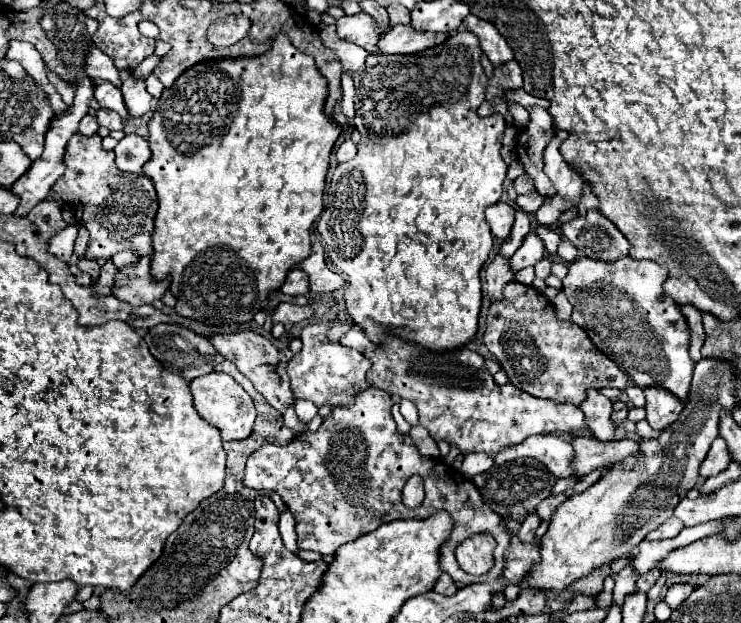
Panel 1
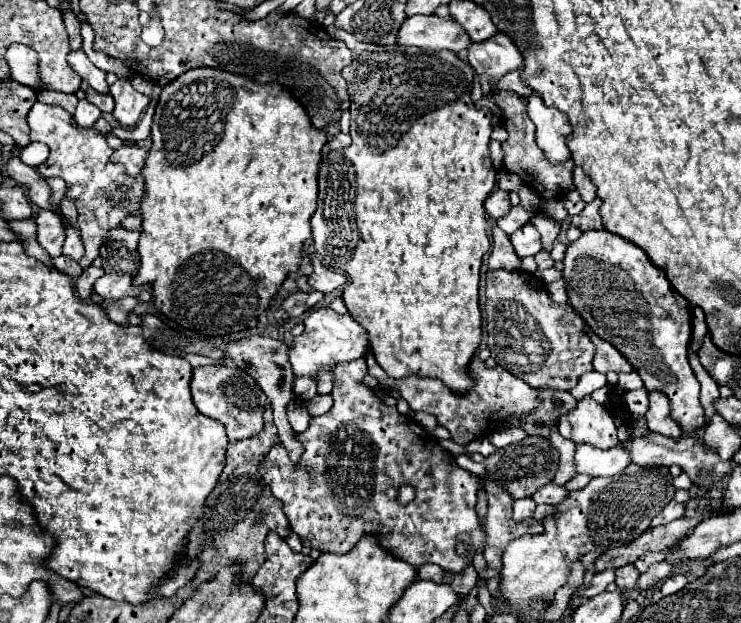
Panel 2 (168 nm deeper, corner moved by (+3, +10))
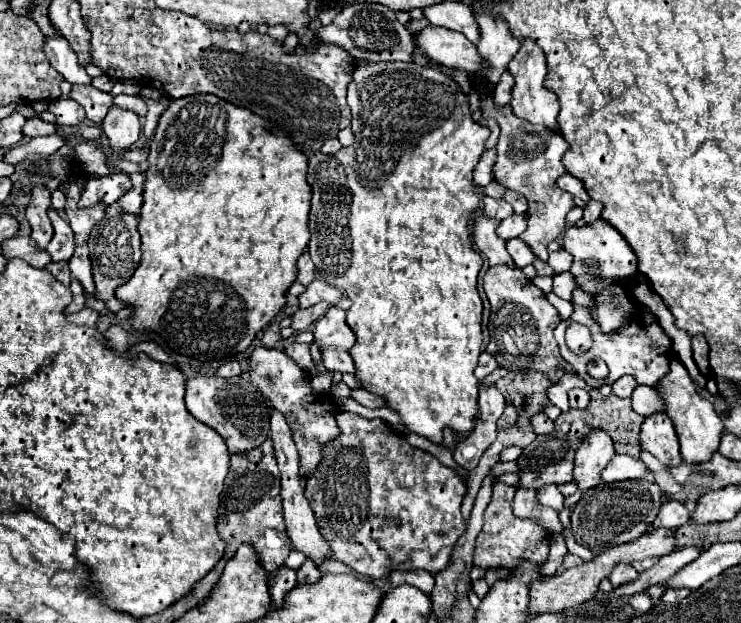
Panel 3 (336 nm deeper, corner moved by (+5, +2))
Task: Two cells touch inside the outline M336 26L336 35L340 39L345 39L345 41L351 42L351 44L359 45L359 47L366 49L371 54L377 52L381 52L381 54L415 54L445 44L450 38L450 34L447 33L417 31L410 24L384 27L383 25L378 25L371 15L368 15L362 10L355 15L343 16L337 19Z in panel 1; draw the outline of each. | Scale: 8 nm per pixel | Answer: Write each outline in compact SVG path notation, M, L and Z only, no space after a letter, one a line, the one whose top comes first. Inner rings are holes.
M362 10L337 19L336 26L336 35L340 39L359 45L371 54L380 52L378 41L391 30L391 26L378 25L371 15Z
M410 24L391 26L391 30L378 41L381 54L415 54L445 44L450 34L417 31Z

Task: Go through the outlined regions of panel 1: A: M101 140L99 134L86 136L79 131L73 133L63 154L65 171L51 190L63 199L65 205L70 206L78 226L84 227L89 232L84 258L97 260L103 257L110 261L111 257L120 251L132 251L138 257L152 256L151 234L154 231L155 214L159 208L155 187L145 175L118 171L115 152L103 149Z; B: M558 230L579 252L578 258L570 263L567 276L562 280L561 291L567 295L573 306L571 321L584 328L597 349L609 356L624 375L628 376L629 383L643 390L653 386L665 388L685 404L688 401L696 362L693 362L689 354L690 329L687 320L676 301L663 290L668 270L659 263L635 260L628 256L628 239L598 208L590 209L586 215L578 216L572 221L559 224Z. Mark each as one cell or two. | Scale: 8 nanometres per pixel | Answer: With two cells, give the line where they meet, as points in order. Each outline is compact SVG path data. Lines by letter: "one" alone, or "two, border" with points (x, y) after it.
A: one
B: two, border (579, 255), (601, 258), (603, 260), (612, 260), (623, 255), (627, 256)

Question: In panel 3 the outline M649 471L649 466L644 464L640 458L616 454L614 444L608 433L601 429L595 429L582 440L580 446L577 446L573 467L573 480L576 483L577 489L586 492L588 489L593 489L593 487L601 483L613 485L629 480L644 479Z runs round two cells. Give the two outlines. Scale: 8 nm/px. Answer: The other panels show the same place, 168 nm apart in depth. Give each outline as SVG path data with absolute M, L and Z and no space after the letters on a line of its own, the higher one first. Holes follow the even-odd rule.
M595 429L577 446L573 480L582 492L602 483L601 474L609 461L615 457L614 444L608 433Z
M617 454L604 467L601 479L604 485L617 484L629 480L640 480L646 477L650 471L649 466L644 464L640 458L630 455Z

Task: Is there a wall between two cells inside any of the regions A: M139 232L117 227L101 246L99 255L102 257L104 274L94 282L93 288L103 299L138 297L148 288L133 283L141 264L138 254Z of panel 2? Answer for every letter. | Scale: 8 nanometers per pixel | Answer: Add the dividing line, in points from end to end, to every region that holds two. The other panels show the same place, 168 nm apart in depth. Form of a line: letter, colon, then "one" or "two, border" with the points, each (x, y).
A: one

